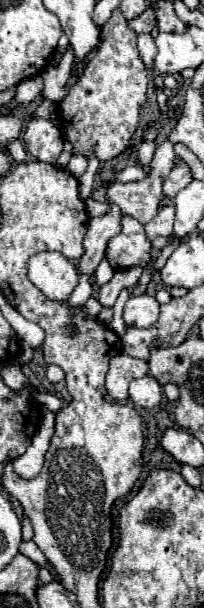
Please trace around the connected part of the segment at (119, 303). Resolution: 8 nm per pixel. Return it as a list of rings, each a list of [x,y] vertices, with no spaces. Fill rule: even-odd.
[[[122,290],[120,296],[118,296],[118,300],[116,300],[116,304],[114,304],[114,320],[110,322],[110,328],[112,328],[118,336],[122,336],[122,334],[126,332],[126,330],[124,330],[124,320],[122,320],[122,308],[124,308],[128,296],[130,296],[130,292],[128,292],[128,290]]]

